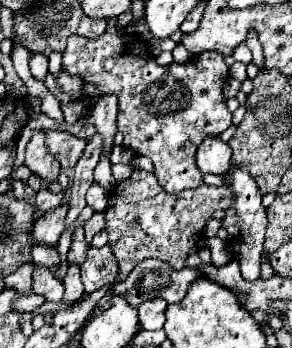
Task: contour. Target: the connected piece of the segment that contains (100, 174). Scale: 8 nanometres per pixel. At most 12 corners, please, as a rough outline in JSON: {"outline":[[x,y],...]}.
{"outline":[[110,155],[102,156],[94,171],[94,180],[106,192],[118,184],[112,175]]}

